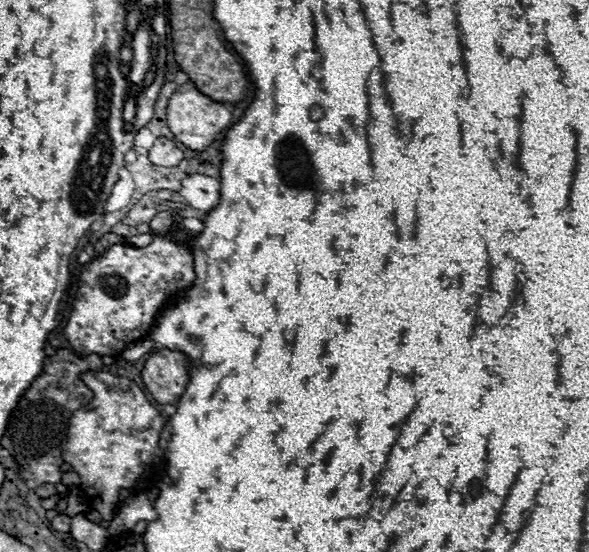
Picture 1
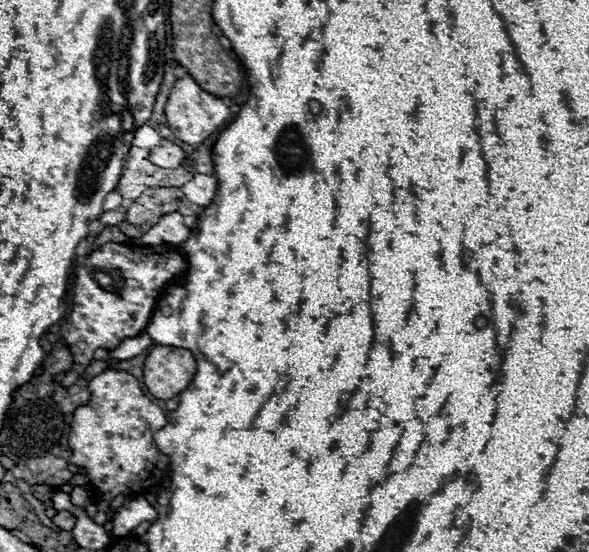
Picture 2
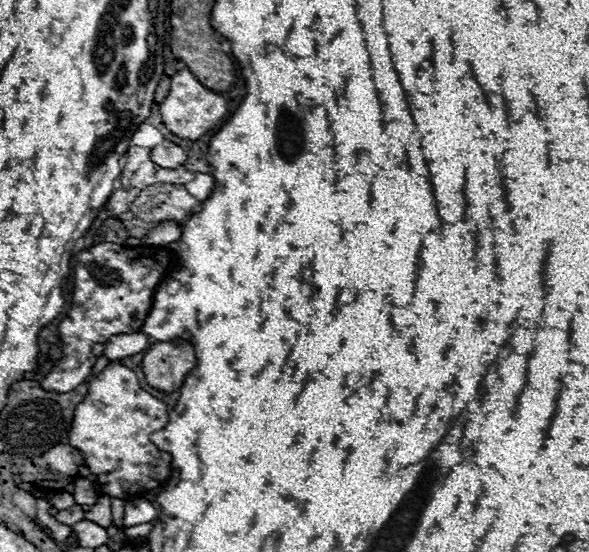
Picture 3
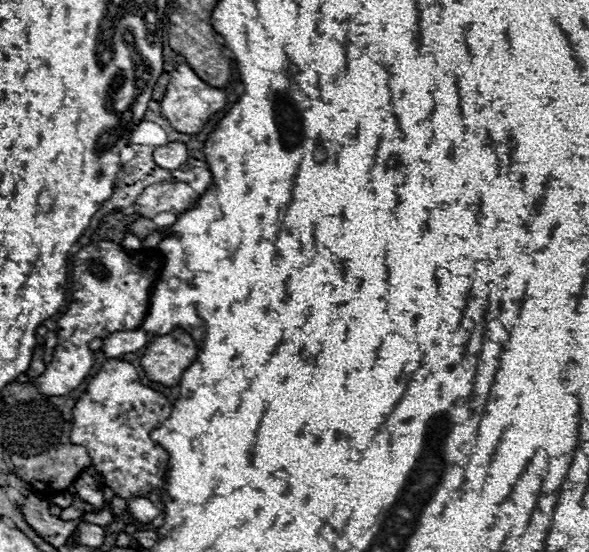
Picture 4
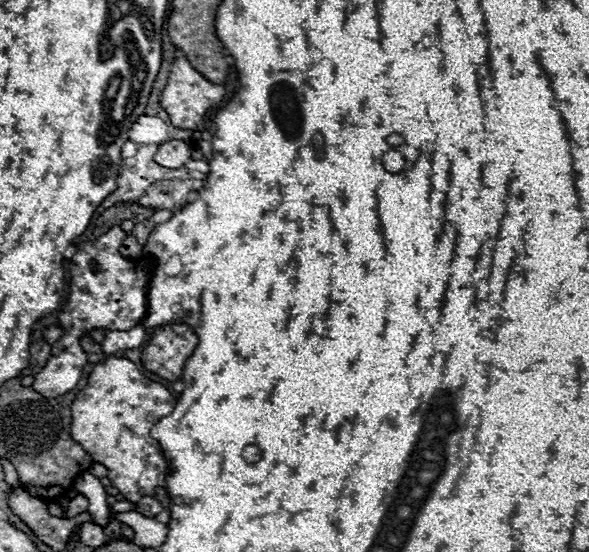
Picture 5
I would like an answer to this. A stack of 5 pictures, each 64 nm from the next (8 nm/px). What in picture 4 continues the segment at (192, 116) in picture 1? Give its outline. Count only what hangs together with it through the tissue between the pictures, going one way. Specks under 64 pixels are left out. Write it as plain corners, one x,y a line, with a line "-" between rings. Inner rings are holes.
184,62
178,64
170,74
170,82
160,104
162,104
162,114
170,120
174,130
182,134
198,134
202,126
208,122
208,118
226,106
226,94
224,90
202,82
198,74

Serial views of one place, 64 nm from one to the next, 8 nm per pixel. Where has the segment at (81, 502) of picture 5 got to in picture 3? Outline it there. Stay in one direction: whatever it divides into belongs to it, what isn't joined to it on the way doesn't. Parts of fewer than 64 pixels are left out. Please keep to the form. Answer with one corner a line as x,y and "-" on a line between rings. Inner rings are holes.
74,504
74,506
68,508
68,510
60,510
60,512
56,514
56,520
60,520
62,524
68,524
68,526
74,526
76,522
84,520
84,510
82,510
80,504

